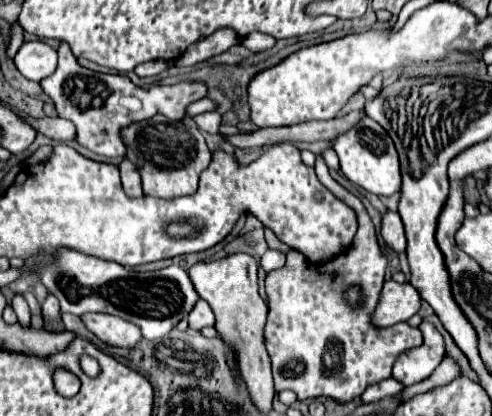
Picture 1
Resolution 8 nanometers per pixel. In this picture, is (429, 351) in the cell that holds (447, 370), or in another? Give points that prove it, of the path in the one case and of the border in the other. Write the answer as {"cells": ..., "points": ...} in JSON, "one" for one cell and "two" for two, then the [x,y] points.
{"cells":"two","points":[[405,387],[417,384],[418,382],[428,379],[434,373],[434,370],[443,362],[443,359],[445,357]]}

